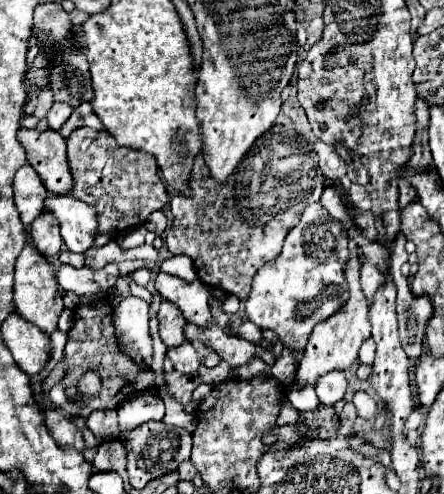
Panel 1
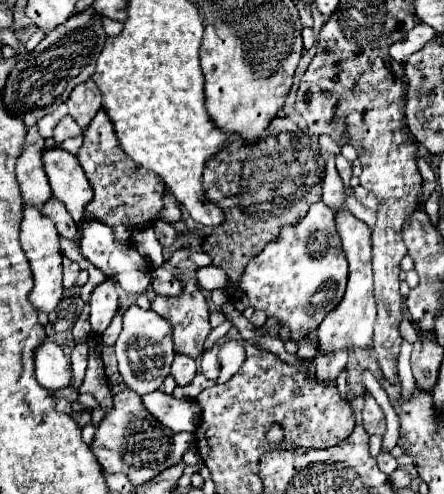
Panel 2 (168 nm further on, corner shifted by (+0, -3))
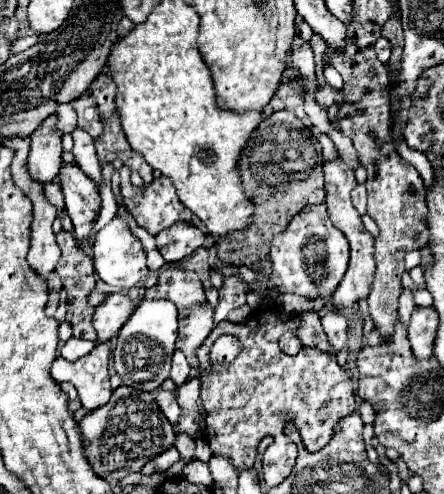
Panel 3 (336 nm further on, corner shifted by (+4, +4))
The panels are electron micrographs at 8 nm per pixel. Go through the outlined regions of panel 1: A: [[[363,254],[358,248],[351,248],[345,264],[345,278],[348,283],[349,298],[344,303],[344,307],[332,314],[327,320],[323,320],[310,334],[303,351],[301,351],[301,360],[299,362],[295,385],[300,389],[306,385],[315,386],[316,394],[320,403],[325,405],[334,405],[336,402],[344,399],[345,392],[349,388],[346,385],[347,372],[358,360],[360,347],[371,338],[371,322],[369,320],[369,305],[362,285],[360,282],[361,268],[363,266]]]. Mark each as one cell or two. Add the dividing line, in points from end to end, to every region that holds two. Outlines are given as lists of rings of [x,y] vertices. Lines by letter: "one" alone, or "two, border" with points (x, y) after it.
A: two, border (346, 373), (343, 370), (331, 370), (324, 374), (315, 385)

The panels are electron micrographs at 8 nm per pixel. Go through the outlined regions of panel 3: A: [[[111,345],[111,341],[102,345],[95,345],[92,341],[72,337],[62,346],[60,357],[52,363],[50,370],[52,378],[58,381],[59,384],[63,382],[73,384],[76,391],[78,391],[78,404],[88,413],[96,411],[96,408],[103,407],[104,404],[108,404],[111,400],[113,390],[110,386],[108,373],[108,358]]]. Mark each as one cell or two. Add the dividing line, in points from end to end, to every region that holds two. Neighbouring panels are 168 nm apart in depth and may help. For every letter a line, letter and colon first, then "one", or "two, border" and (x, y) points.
A: two, border (95, 345), (90, 351), (75, 361), (68, 361), (60, 357)

